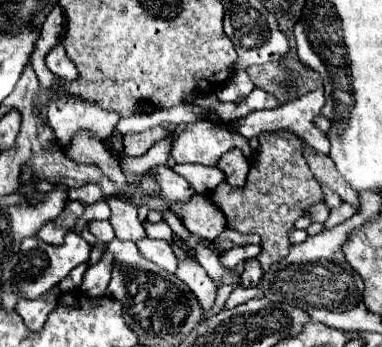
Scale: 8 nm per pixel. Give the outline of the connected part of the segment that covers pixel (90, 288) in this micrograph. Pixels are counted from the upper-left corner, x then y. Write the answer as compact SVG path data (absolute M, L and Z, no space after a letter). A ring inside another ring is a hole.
M104 257L104 259L100 259L100 263L92 265L84 273L80 289L84 293L88 293L90 297L102 297L108 287L108 281L110 281L110 257Z

